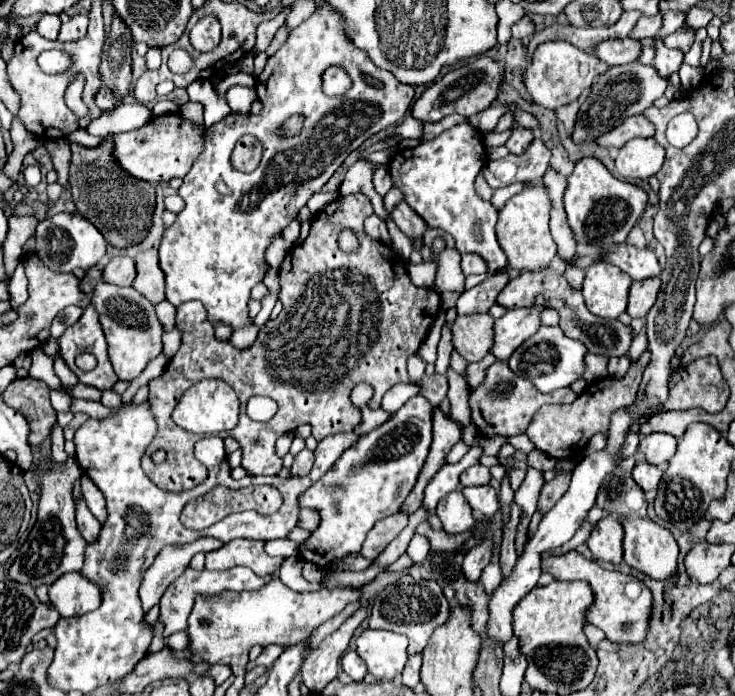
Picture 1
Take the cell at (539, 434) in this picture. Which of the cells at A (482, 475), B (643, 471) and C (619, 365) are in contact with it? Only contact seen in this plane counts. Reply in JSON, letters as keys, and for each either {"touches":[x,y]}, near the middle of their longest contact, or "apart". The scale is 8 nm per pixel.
{"A":"apart","B":"apart","C":{"touches":[621,376]}}

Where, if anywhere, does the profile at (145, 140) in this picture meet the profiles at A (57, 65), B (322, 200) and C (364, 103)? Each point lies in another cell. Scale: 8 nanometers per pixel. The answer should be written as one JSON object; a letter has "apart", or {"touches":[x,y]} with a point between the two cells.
{"A":"apart","B":"apart","C":{"touches":[198,154]}}

